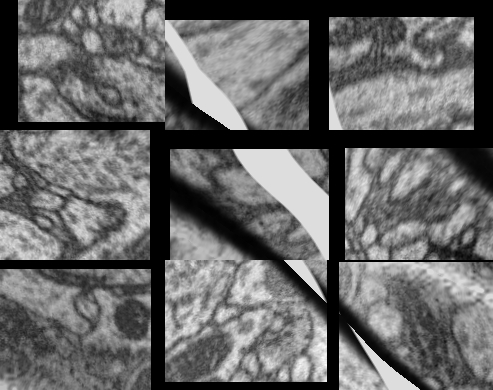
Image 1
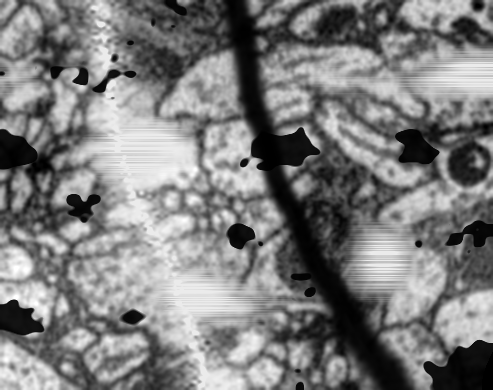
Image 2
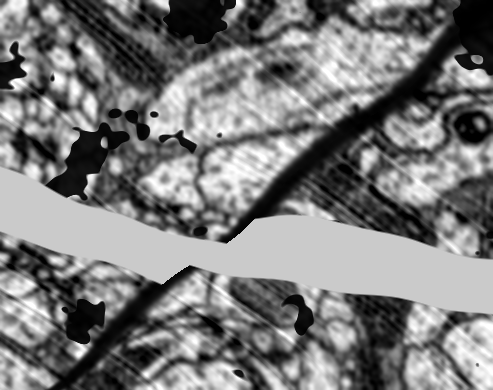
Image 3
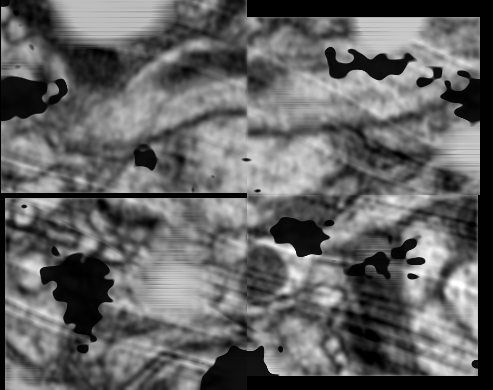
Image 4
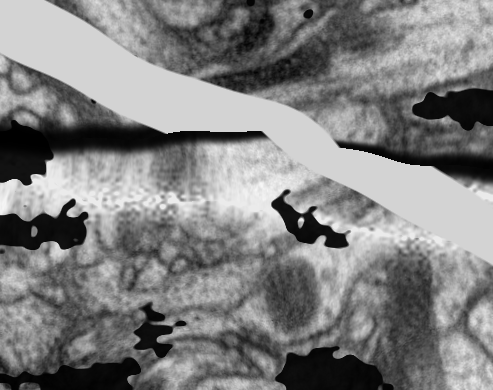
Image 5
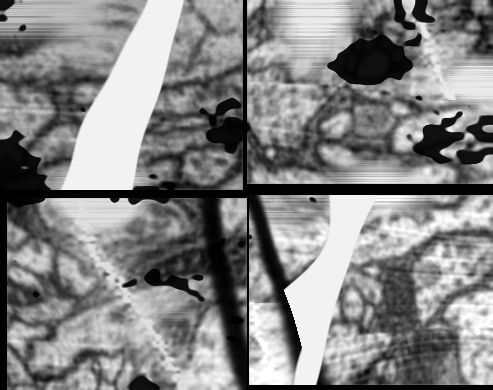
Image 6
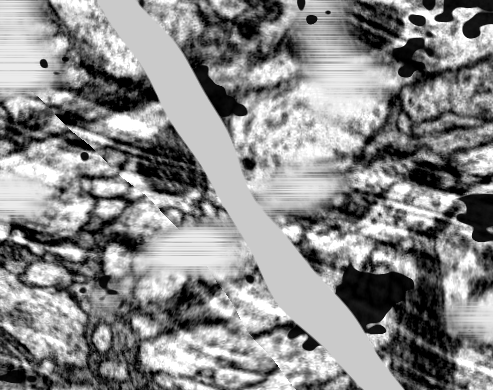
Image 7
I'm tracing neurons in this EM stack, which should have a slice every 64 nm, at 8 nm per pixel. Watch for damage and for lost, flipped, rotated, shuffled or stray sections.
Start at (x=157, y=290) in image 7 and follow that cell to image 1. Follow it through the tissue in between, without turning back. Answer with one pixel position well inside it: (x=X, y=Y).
(x=490, y=245)

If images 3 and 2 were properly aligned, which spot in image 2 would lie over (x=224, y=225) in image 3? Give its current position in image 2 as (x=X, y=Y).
(x=233, y=211)

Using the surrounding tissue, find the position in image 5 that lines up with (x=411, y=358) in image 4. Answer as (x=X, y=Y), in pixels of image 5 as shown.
(x=435, y=381)

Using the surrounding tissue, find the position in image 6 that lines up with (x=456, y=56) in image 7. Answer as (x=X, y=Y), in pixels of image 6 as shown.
(x=202, y=69)

